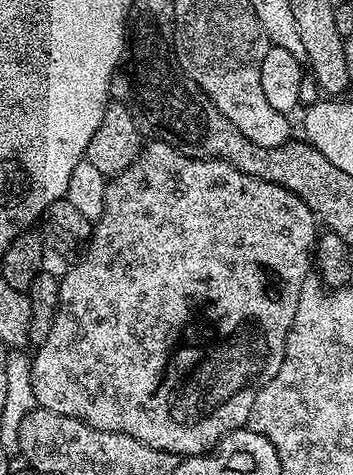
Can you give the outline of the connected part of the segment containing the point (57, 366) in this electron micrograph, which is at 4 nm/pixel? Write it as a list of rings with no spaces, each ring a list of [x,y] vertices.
[[[159,141],[145,142],[135,161],[126,170],[111,176],[106,184],[104,208],[100,218],[95,220],[92,240],[89,243],[87,240],[79,256],[80,263],[59,276],[58,301],[54,304],[50,333],[46,341],[35,348],[36,355],[31,356],[32,398],[36,407],[74,417],[94,429],[129,435],[142,441],[142,445],[150,445],[159,451],[169,451],[177,457],[203,455],[251,420],[258,393],[282,365],[284,342],[314,259],[317,217],[298,196],[282,185],[250,177],[226,161],[186,157],[178,153],[178,149]]]

